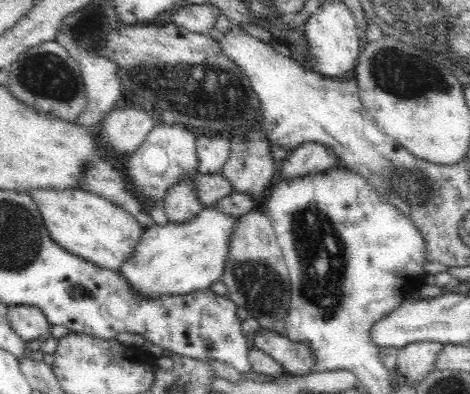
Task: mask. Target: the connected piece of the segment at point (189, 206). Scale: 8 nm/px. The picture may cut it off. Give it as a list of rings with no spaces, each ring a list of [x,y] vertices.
[[[194,177],[180,179],[179,183],[172,187],[163,199],[163,210],[170,223],[184,223],[190,221],[194,215],[198,215],[203,205],[196,195]]]

